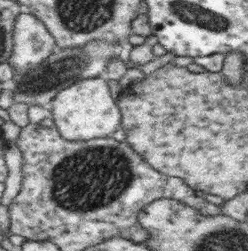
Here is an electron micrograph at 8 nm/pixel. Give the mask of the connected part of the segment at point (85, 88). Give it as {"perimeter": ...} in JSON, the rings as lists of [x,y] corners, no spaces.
{"perimeter":[[[99,76],[72,80],[53,98],[53,125],[65,139],[75,141],[109,138],[122,128],[124,115],[116,99],[113,99],[107,82]]]}

